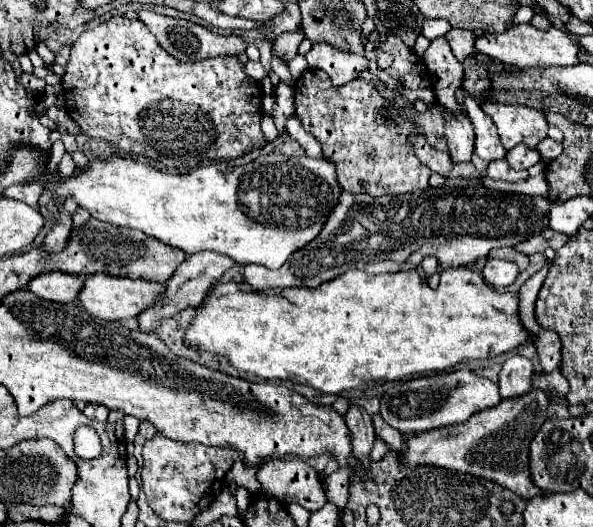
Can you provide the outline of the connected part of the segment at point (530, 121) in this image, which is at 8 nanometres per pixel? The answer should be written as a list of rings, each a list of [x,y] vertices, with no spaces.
[[[484,101],[482,111],[494,119],[494,125],[500,129],[502,147],[508,151],[518,143],[524,143],[530,149],[536,149],[538,141],[546,137],[548,123],[542,111],[530,109],[526,105],[502,105]]]

